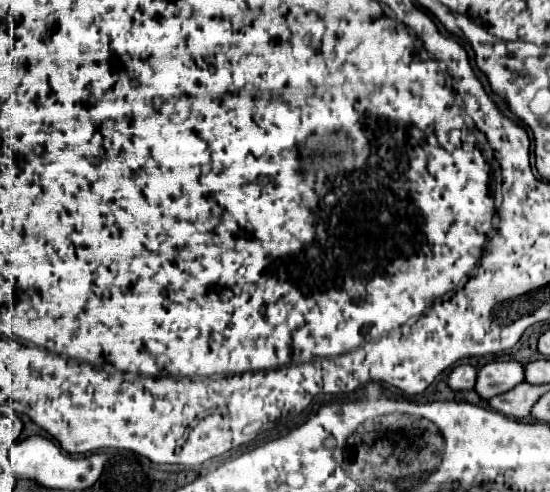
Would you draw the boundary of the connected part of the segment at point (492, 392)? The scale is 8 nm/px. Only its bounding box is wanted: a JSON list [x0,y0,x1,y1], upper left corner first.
[475,361,523,399]

